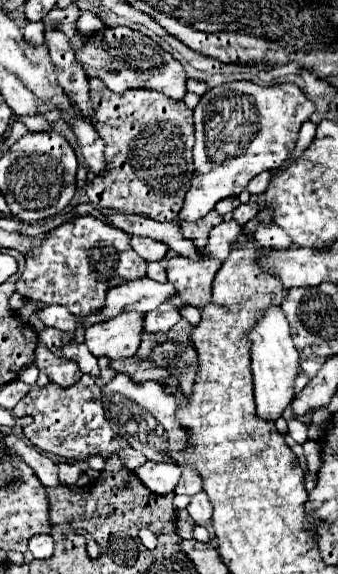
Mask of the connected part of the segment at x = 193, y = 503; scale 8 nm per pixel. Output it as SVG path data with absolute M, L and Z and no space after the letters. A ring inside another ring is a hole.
M198 492L196 496L190 498L190 504L188 504L188 512L192 516L192 520L196 524L208 524L210 522L210 516L212 516L212 506L206 498L204 492Z

